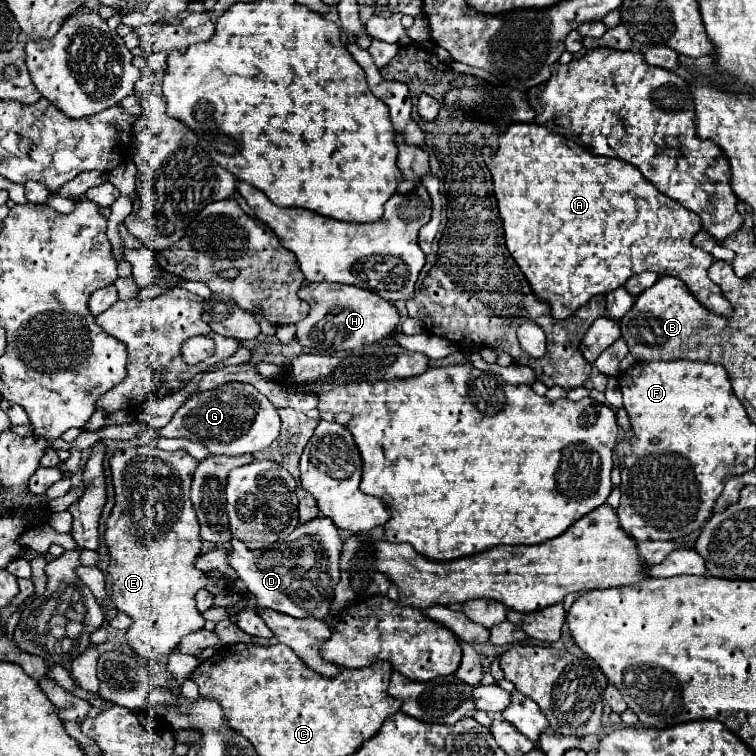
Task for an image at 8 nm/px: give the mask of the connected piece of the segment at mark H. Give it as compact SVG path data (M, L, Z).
M305 284L299 290L299 298L311 306L307 318L297 326L297 340L301 346L313 352L331 352L331 350L353 350L359 346L375 344L385 336L391 336L399 326L401 318L397 308L383 300L379 294L361 290L345 284Z

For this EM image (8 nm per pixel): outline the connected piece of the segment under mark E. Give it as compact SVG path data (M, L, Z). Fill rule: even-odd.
M151 444L117 450L109 464L115 486L115 508L105 522L105 544L111 554L107 572L113 582L109 598L115 610L125 612L133 620L125 634L129 648L145 660L159 662L159 658L163 660L181 644L183 636L201 630L205 624L205 618L195 608L195 594L205 588L207 576L193 566L193 560L201 554L201 540L197 514L189 500L191 478L199 462L187 452L165 452Z

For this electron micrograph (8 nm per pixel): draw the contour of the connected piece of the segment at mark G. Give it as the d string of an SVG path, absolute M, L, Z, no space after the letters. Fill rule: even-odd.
M225 384L221 388L195 394L173 416L173 420L157 432L161 438L189 438L203 444L211 454L253 454L269 448L279 436L277 408L259 394L251 384Z

